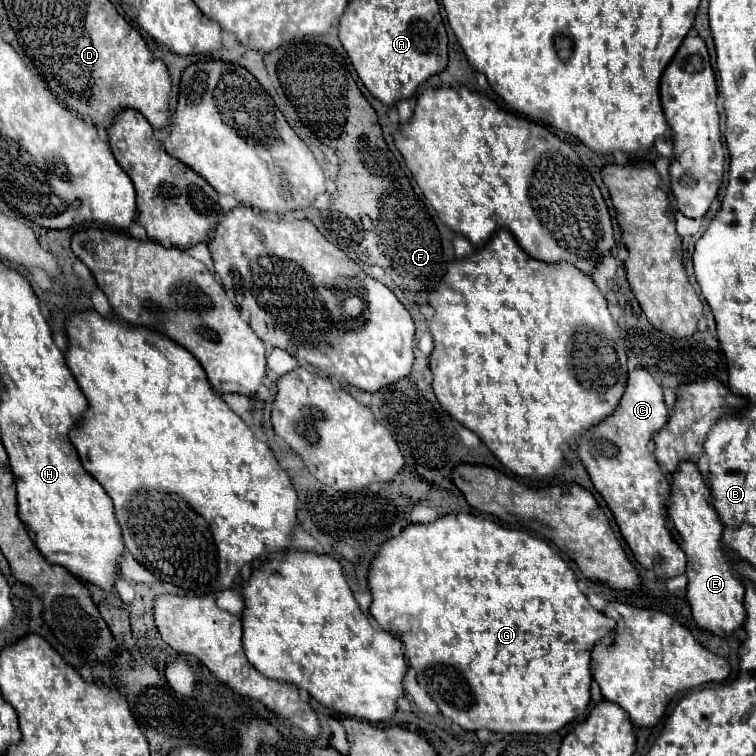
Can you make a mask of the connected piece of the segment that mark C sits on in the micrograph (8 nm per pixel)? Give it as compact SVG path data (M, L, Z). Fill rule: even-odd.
M635 369L629 373L627 389L617 413L607 417L603 425L597 425L585 433L579 441L577 453L595 489L613 511L621 535L635 559L645 569L653 569L659 577L677 577L685 573L687 555L667 529L667 503L671 487L653 455L653 435L665 427L667 419L661 385L649 371Z

